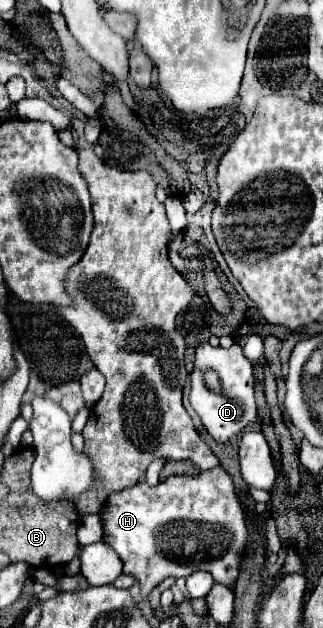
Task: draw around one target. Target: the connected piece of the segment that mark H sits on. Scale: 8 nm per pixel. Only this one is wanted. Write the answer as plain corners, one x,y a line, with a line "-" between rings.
222,466
200,472
198,476
170,476
166,482
160,482
154,488
150,488
146,482
138,482
128,490
112,492
102,522
104,542
108,542
124,562
124,574
140,582
142,596
148,596
152,588
166,578
188,578
198,570
212,574
214,582
228,588
234,586
240,576
242,558
248,544
246,516
234,492
232,478

